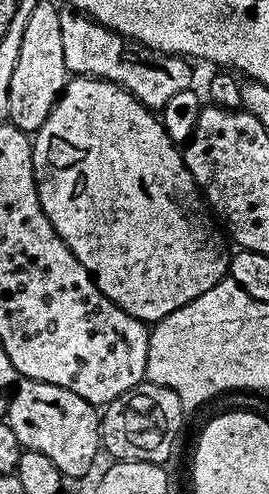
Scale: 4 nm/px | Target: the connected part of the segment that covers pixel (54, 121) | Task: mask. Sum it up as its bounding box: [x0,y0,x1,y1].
[31,76,228,322]

